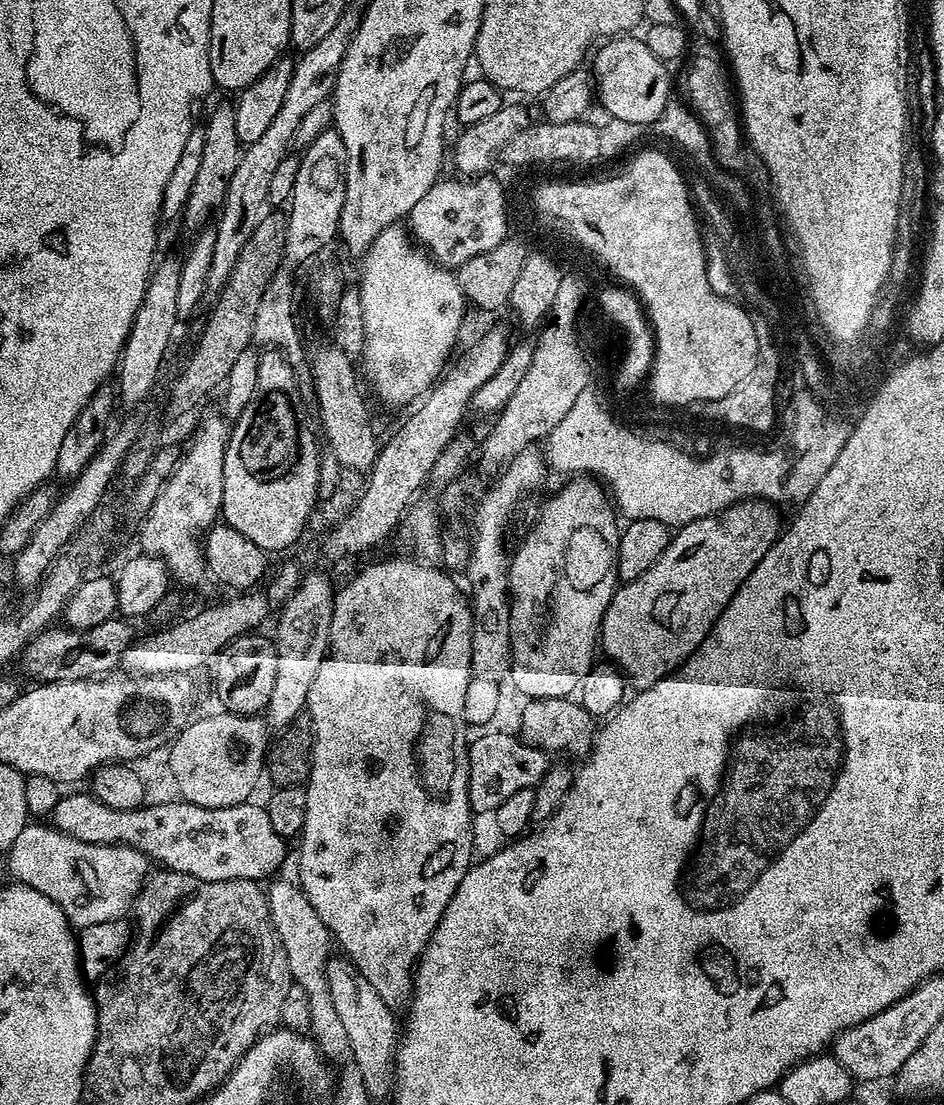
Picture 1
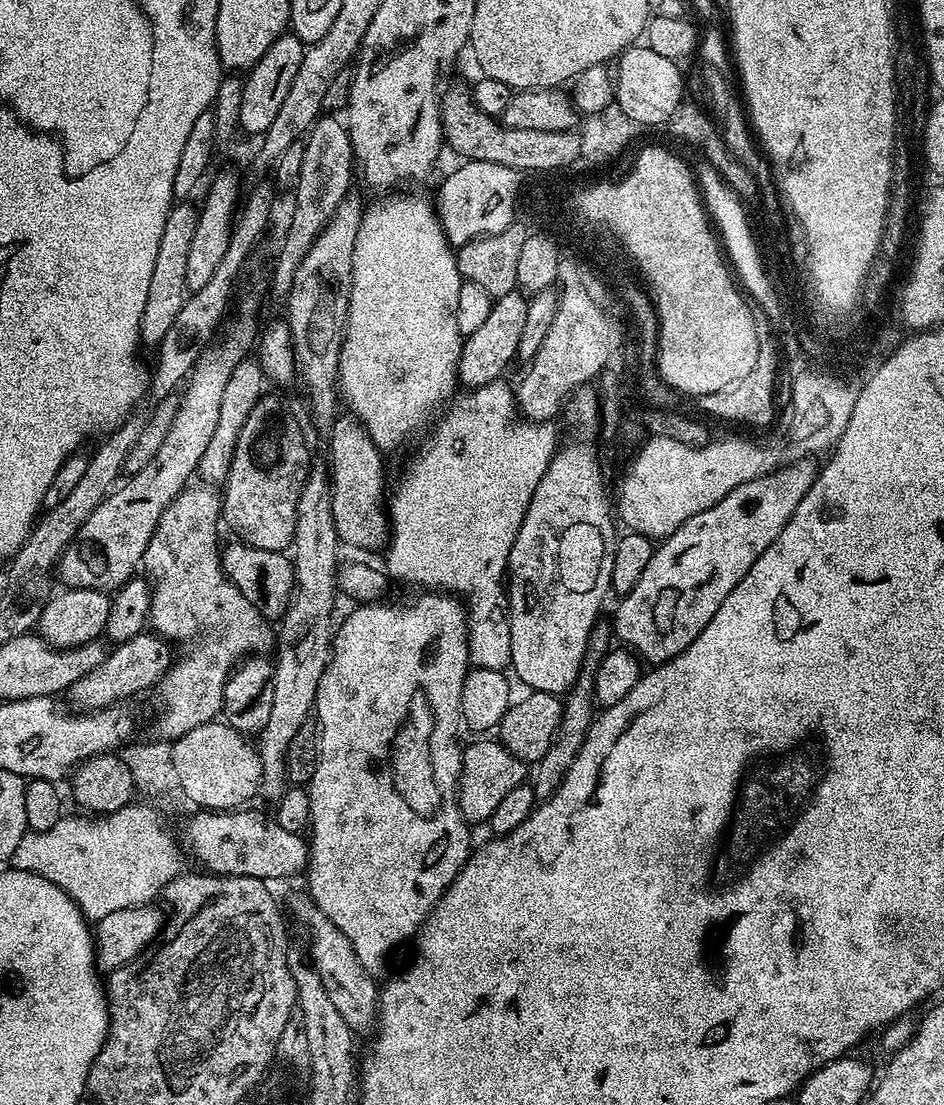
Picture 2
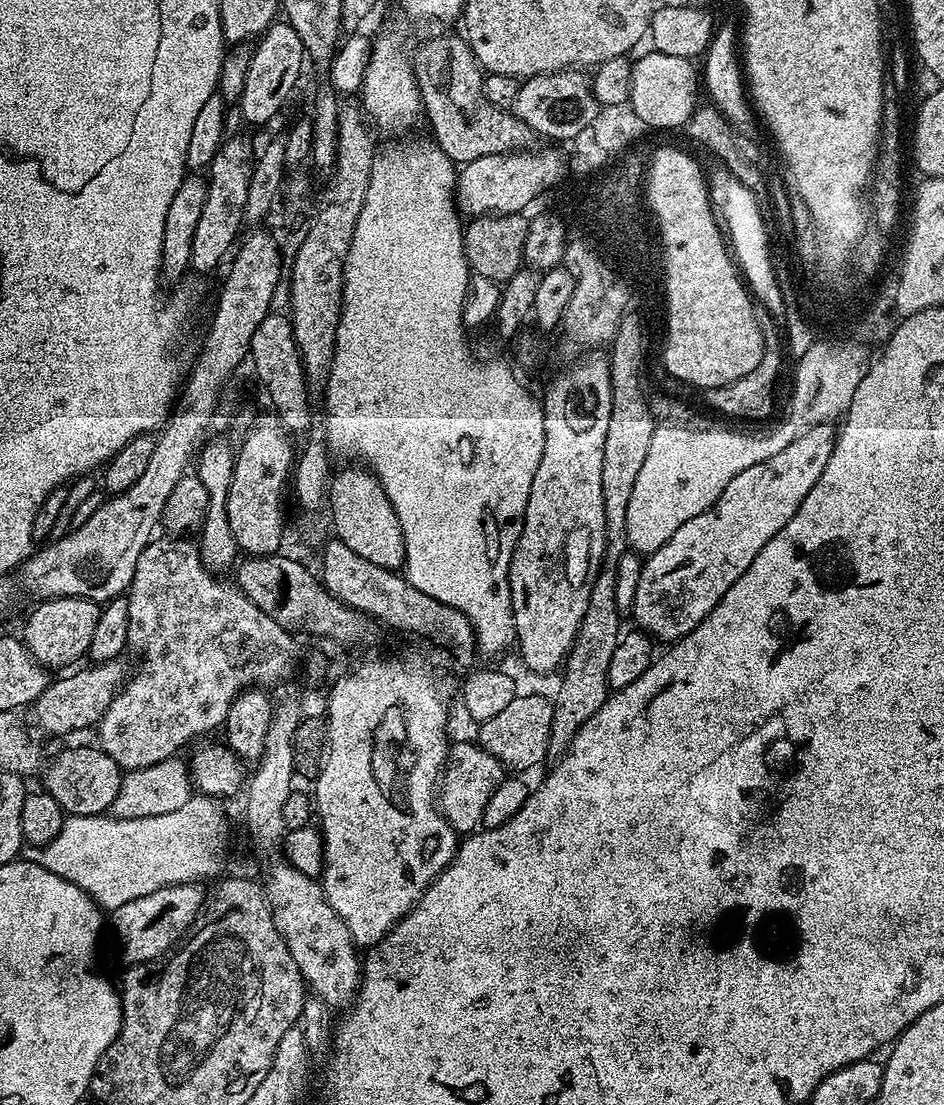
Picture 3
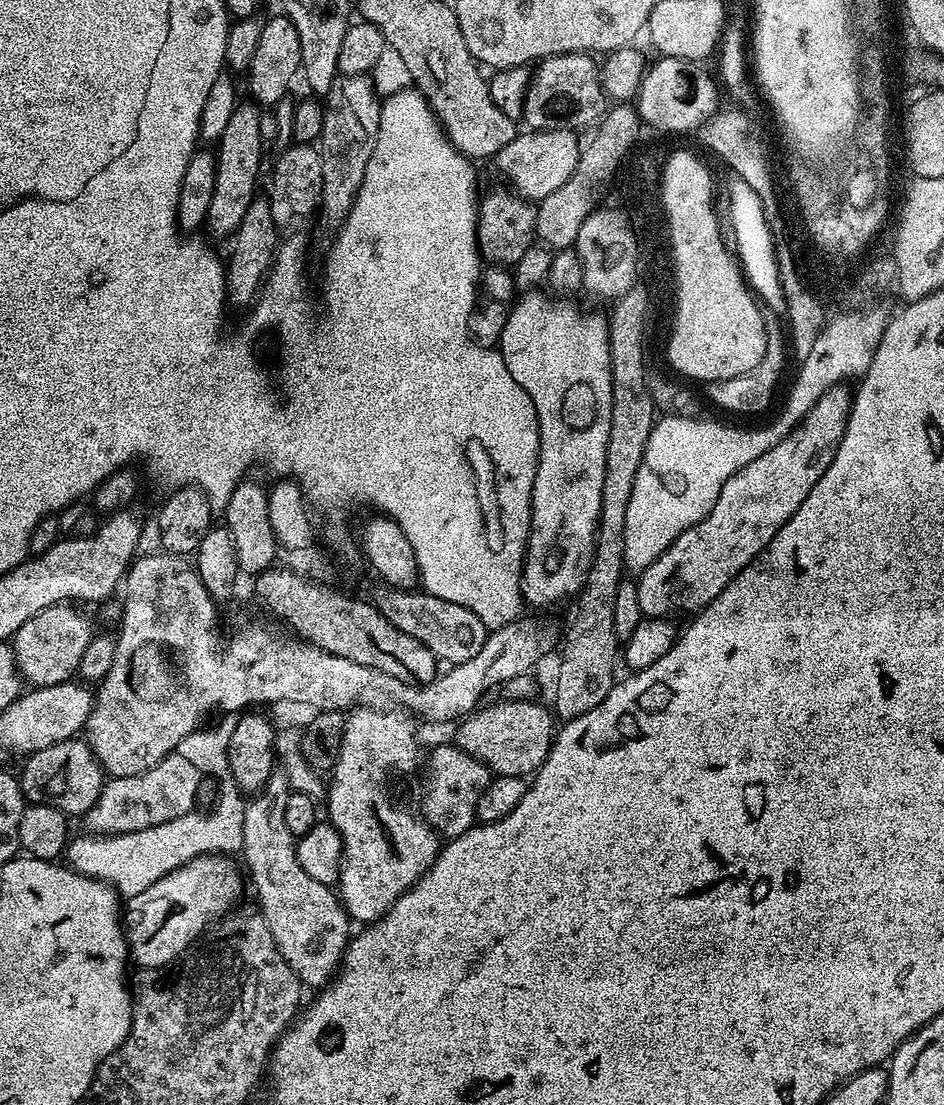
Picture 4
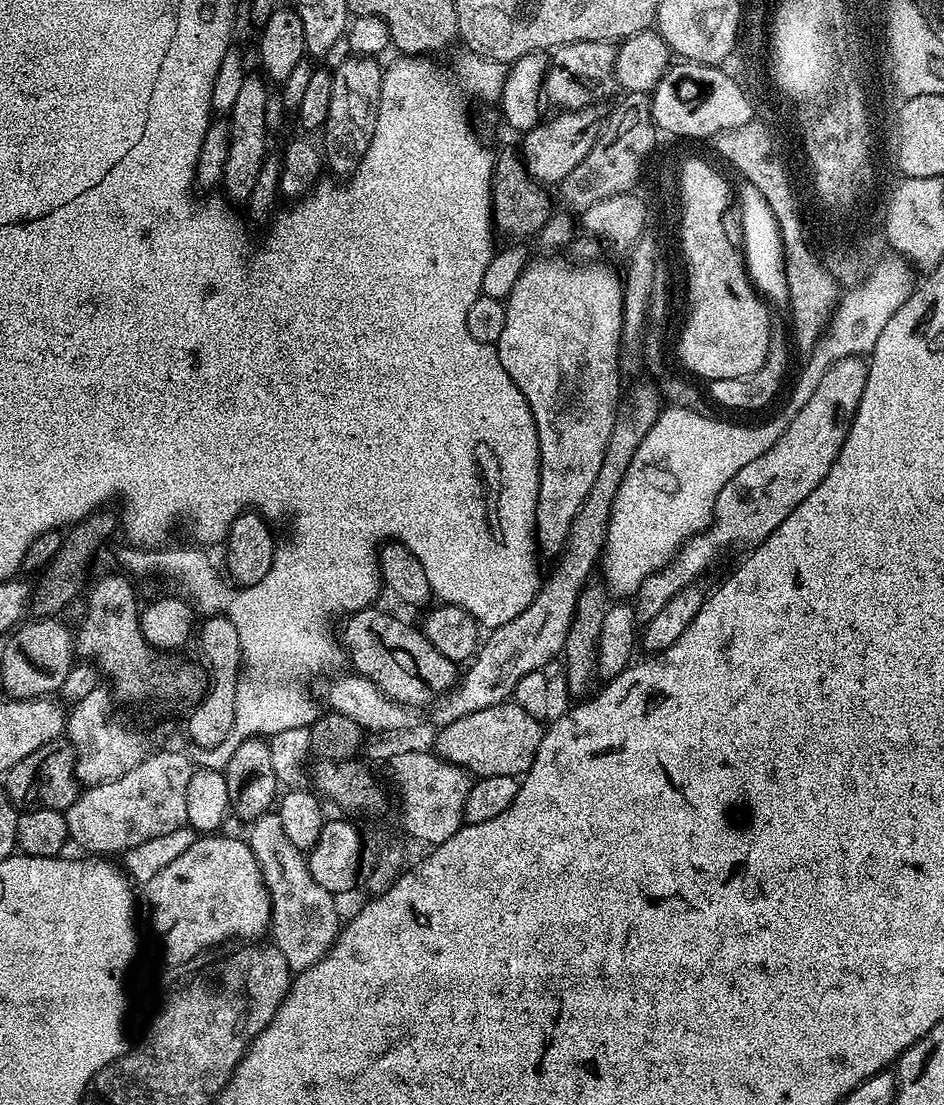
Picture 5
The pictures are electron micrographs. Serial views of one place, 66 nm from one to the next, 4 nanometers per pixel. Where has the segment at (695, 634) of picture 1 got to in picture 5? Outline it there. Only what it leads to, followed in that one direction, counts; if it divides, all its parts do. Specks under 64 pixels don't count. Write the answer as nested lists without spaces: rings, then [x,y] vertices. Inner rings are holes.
[[[847,356],[832,363],[830,370],[826,370],[826,374],[822,376],[822,382],[818,382],[818,390],[814,390],[814,394],[810,394],[810,402],[806,402],[806,406],[802,406],[802,410],[794,414],[782,438],[778,438],[778,442],[774,442],[774,446],[770,446],[770,450],[766,450],[762,458],[754,458],[754,462],[742,466],[742,470],[738,470],[738,474],[734,474],[734,478],[730,478],[730,482],[722,486],[716,499],[712,522],[706,531],[701,535],[692,536],[662,571],[655,572],[650,578],[646,578],[646,582],[642,582],[640,592],[644,594],[637,595],[634,600],[634,607],[641,617],[653,616],[658,605],[666,603],[669,596],[695,585],[696,579],[719,558],[723,548],[740,547],[748,550],[761,544],[771,532],[782,526],[782,522],[786,522],[786,518],[790,518],[790,514],[803,500],[810,498],[810,490],[814,490],[814,486],[818,486],[818,482],[822,482],[826,474],[830,474],[830,466],[834,466],[840,447],[846,442],[852,420],[858,410],[858,402],[862,402],[862,390],[866,390],[867,377],[868,366],[861,357]],[[647,592],[660,593],[655,600],[652,596],[644,596]]]

